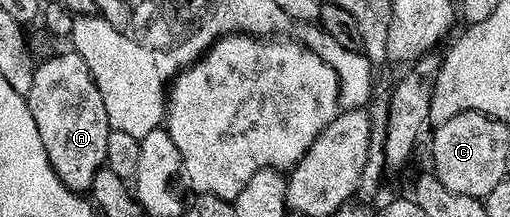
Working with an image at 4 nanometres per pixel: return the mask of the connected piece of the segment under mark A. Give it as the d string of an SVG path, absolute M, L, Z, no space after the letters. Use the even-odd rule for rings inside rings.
M68 51L44 64L41 62L35 68L32 89L26 96L26 100L54 172L70 191L75 191L79 195L89 192L96 173L105 166L108 137L111 136L113 127L108 121L104 99L91 75L91 70L88 69L87 62L75 51Z

